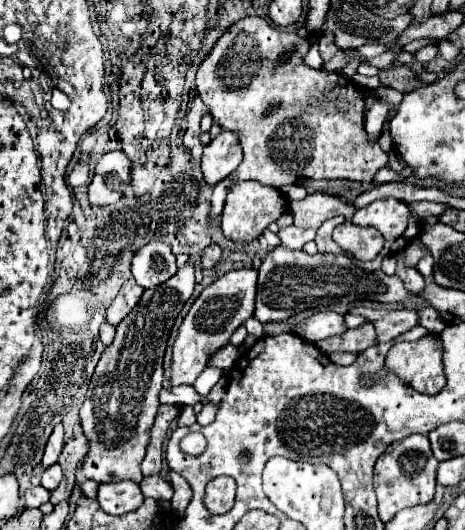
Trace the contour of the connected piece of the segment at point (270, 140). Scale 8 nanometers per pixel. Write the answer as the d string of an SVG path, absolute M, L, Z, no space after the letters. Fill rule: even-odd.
M244 16L234 22L214 44L210 54L202 60L196 76L196 88L214 116L214 120L224 130L234 130L240 136L240 144L244 148L242 164L226 176L222 182L214 186L212 194L212 220L216 222L222 214L224 200L232 184L242 180L258 180L266 186L280 188L286 184L296 184L302 178L310 180L356 180L356 182L370 182L374 174L388 164L388 153L378 144L368 142L368 134L364 132L364 100L360 86L352 84L342 74L328 74L324 70L308 68L302 58L308 52L308 42L300 38L296 32L286 32L272 28L260 16ZM296 46L296 52L276 68L276 60L284 54L286 48ZM274 100L280 100L278 110L274 114L262 114L266 106Z

